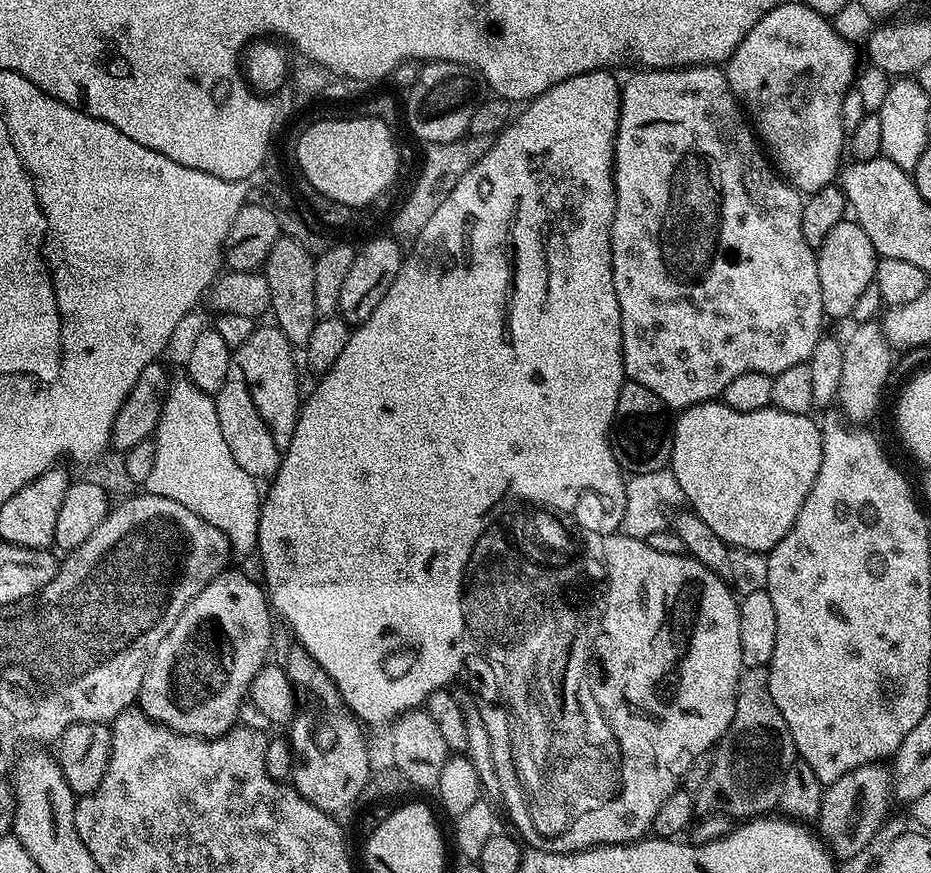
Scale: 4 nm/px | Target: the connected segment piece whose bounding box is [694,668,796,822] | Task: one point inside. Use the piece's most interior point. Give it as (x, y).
(745, 781)

